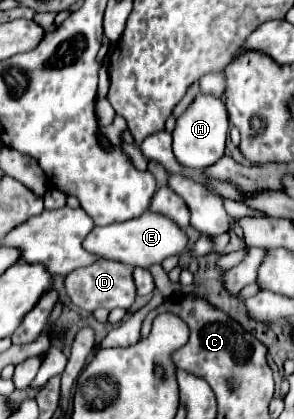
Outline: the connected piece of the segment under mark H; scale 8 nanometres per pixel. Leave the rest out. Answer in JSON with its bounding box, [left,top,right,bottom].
[172,93,228,169]

